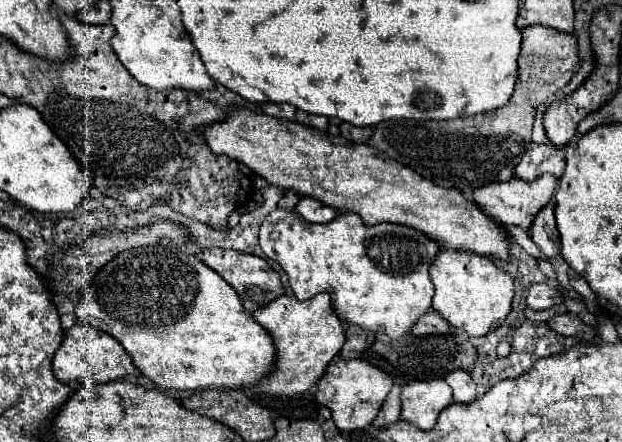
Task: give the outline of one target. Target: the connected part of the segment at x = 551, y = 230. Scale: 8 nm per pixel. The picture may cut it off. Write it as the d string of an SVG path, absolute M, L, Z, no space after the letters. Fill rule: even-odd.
M552 206L540 210L540 214L536 216L536 220L530 228L530 236L546 258L560 256L560 240L558 240L558 230L556 230Z

